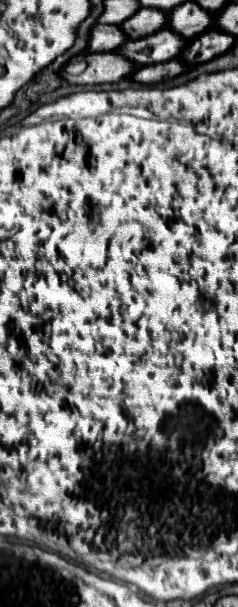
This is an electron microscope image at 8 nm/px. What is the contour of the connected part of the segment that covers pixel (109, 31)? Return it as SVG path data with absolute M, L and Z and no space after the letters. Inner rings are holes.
M96 24L90 30L90 38L88 38L88 52L110 52L116 50L116 46L120 46L122 42L126 42L128 38L122 34L122 30L118 26L104 26L104 24Z

